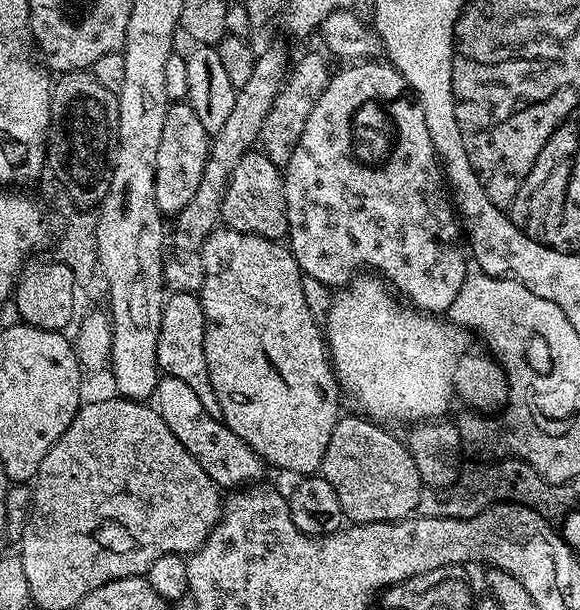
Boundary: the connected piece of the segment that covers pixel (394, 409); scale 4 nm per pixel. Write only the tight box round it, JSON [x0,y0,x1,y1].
[325,275,472,423]

